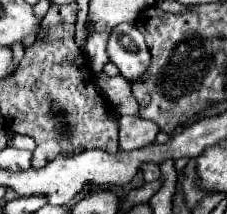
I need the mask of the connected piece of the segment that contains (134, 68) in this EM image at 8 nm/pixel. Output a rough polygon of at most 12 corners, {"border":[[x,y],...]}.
{"border":[[119,24],[107,52],[123,78],[143,82],[151,52],[135,24]]}

